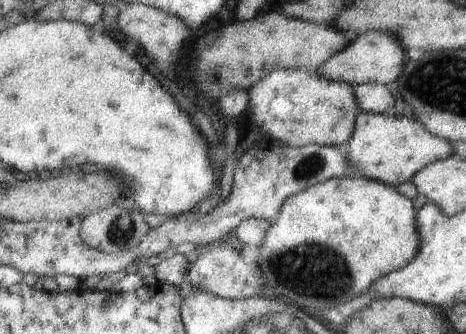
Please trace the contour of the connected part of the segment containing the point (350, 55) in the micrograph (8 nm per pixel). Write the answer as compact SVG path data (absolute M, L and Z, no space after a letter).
M385 30L370 31L363 35L353 35L343 52L327 60L327 63L319 67L317 71L326 80L347 82L353 86L377 82L387 86L390 82L396 82L405 70L408 61L407 52L403 44L395 34Z

